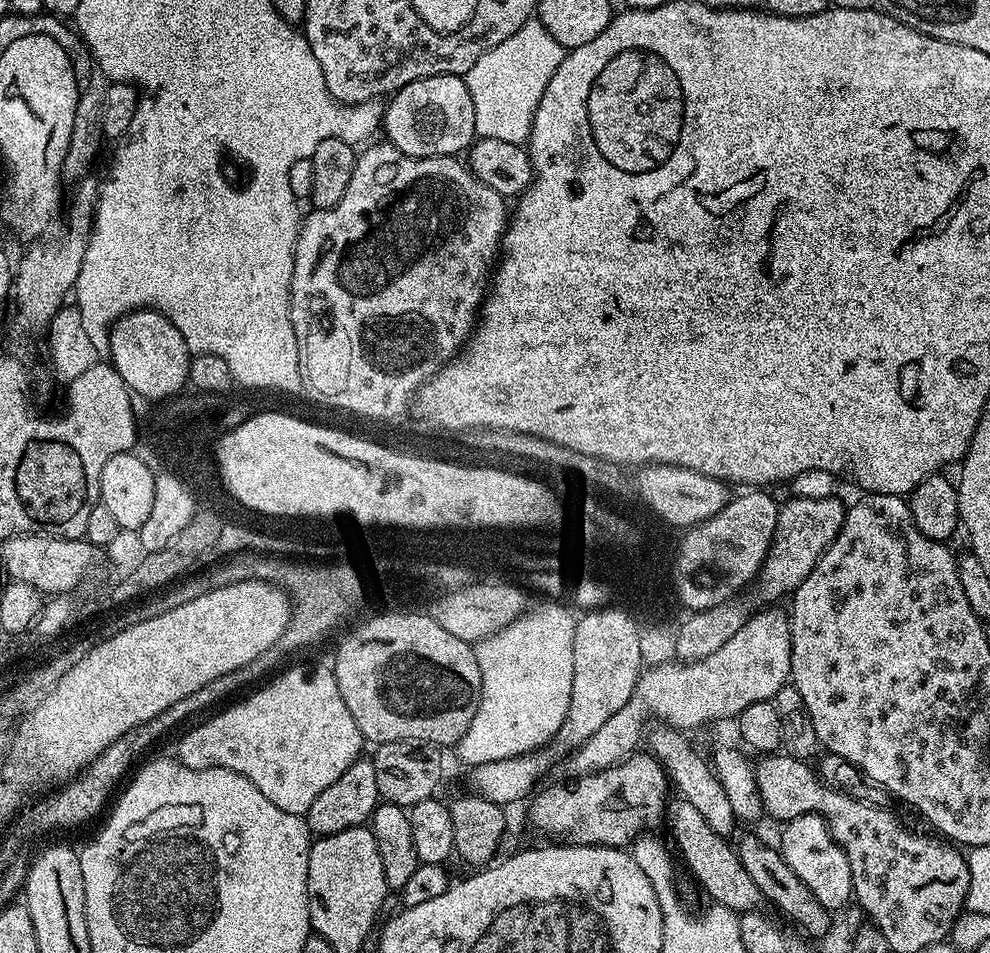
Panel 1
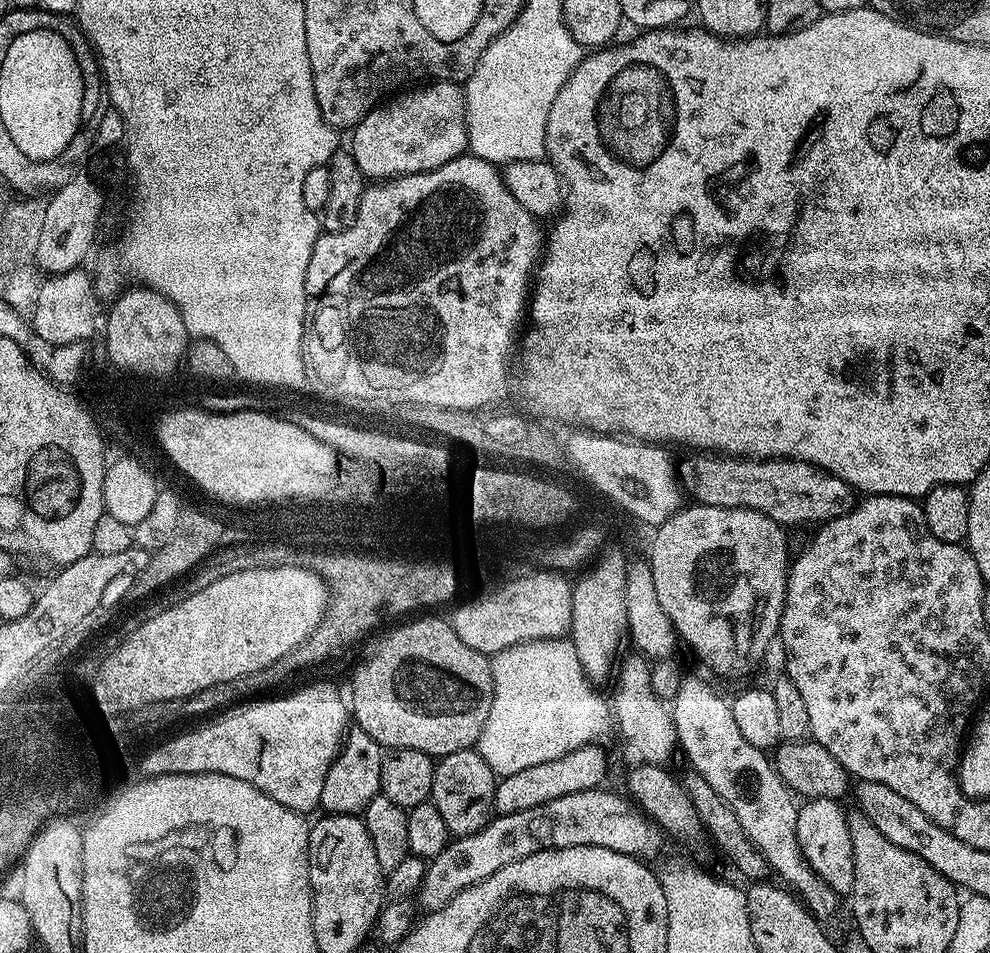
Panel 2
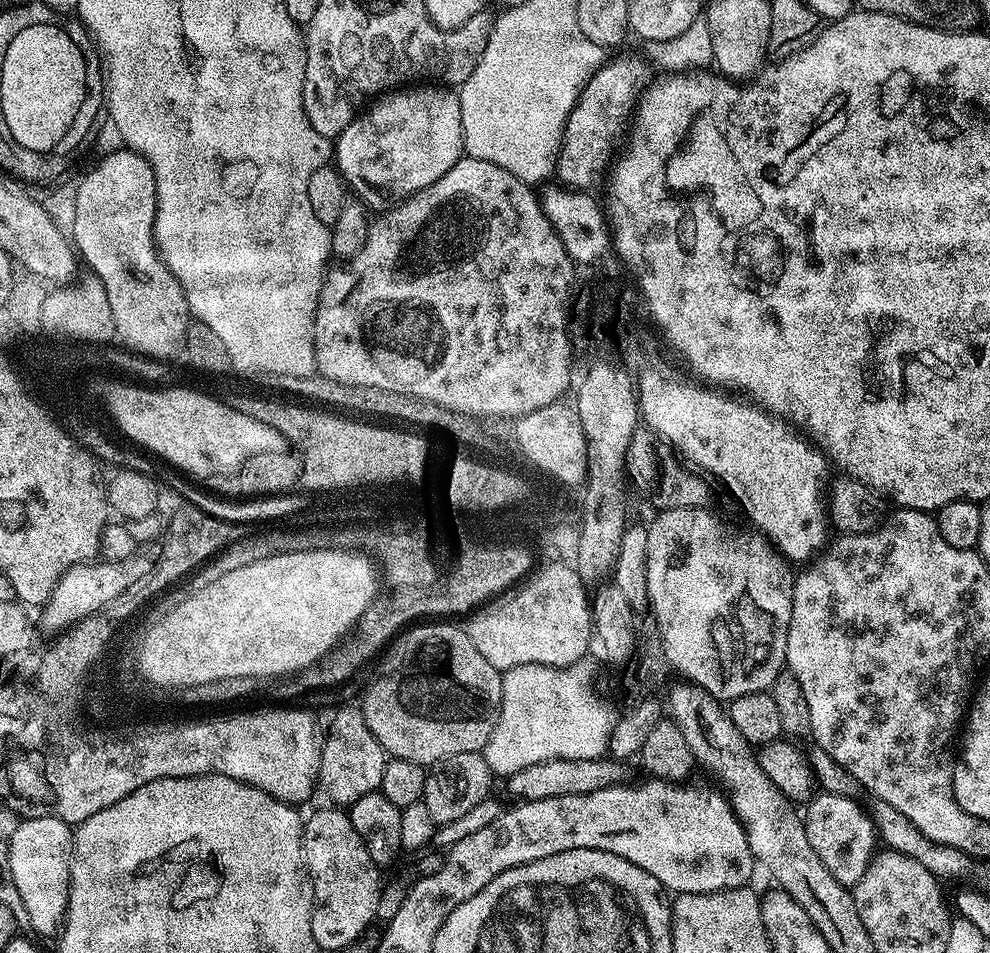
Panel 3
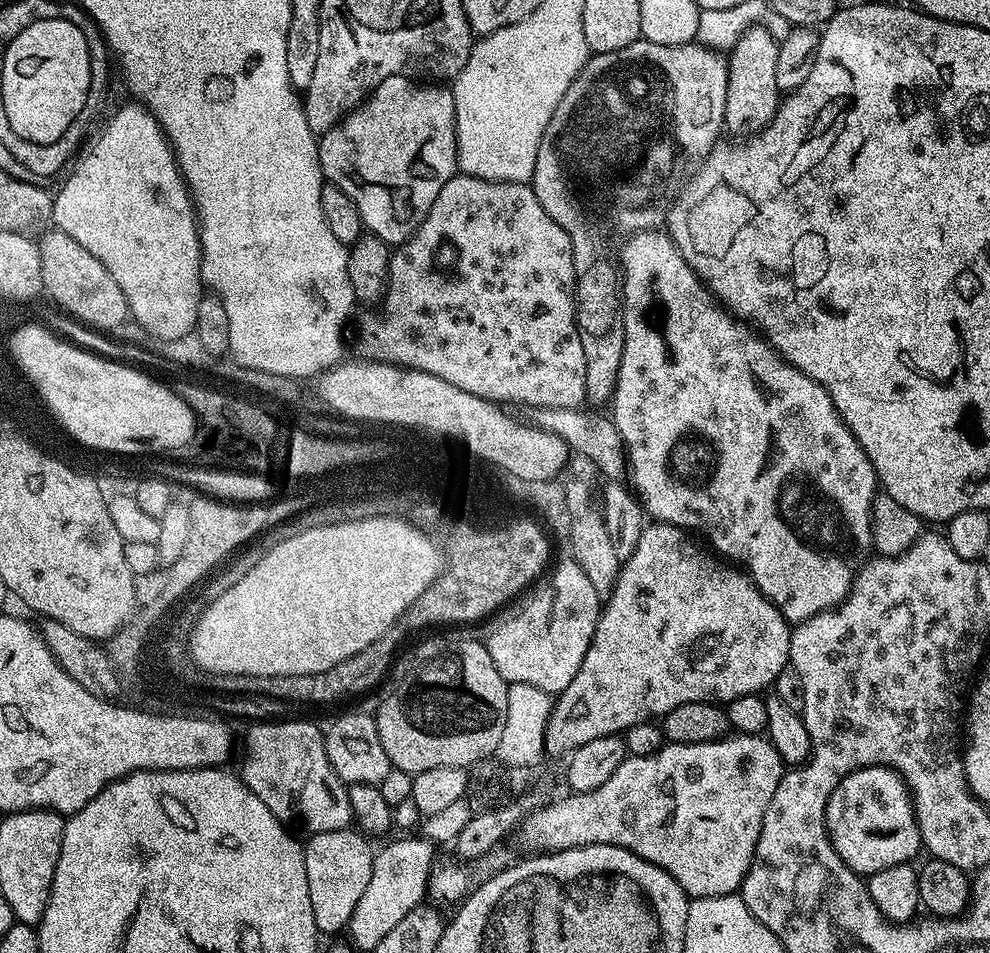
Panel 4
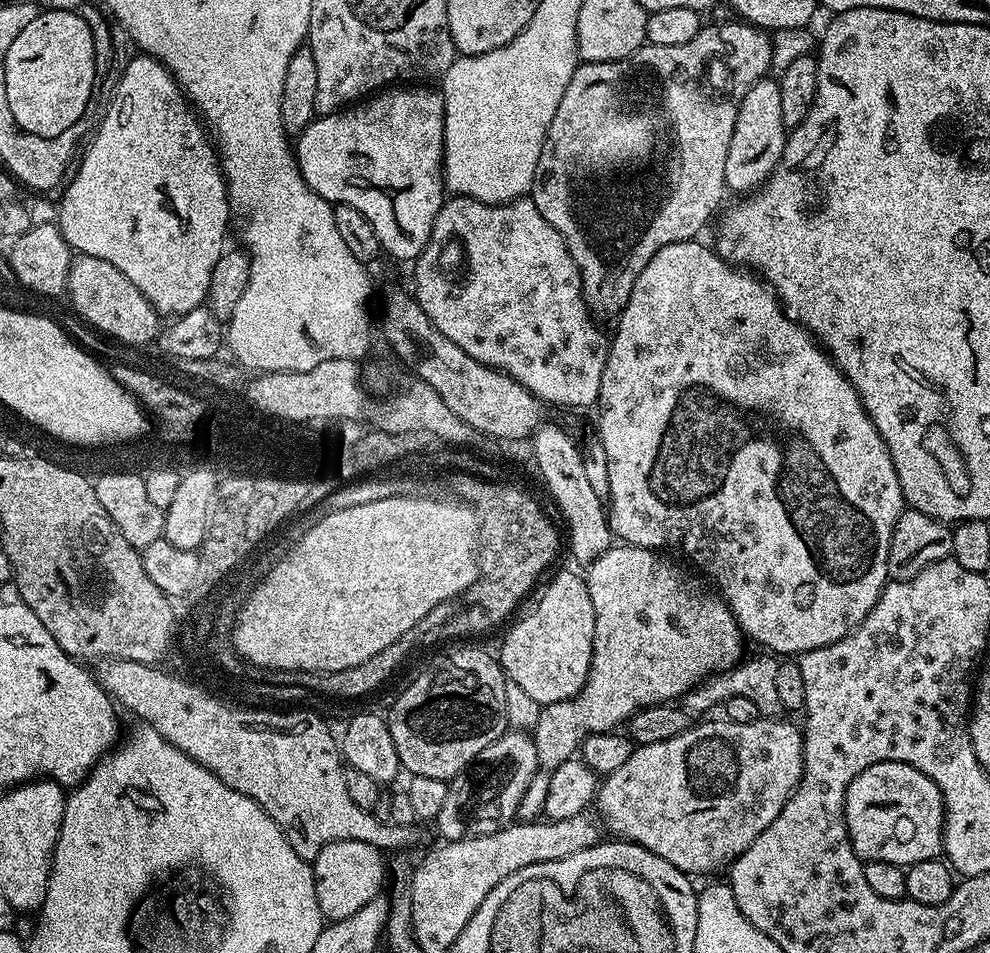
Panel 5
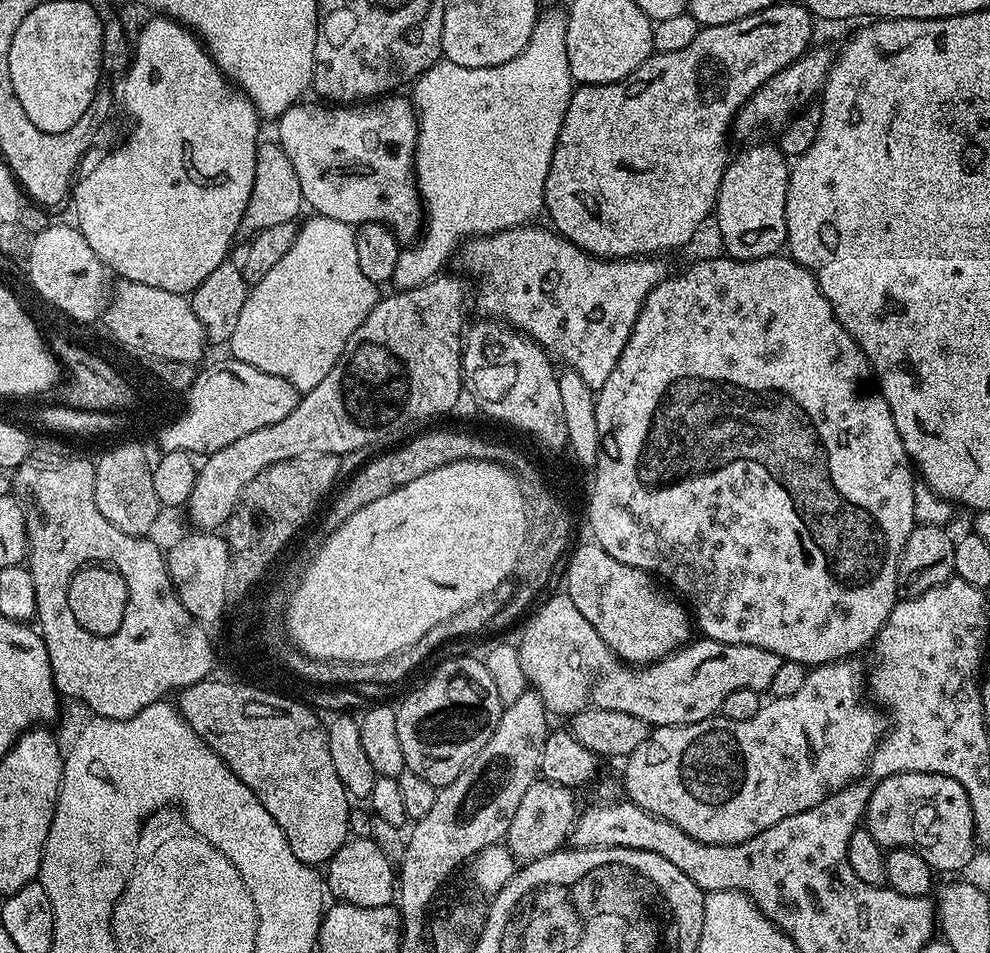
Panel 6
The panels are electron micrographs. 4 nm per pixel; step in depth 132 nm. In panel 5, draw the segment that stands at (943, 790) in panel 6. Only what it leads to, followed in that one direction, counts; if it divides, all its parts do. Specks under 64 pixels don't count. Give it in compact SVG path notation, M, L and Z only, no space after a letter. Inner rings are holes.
M893 760L862 770L844 795L846 840L864 862L877 860L907 866L937 859L944 846L944 814L943 794L938 786L922 770Z

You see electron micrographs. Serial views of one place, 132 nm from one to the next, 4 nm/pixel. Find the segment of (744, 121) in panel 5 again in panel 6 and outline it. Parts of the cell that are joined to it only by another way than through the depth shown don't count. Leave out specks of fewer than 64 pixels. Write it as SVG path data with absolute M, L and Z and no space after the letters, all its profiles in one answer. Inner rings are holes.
M752 142L745 152L729 159L720 189L716 192L714 221L720 231L723 251L733 260L757 260L775 256L788 243L786 230L786 194L789 157L775 143Z

